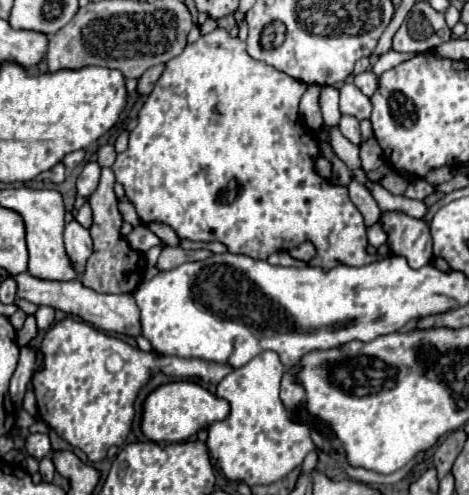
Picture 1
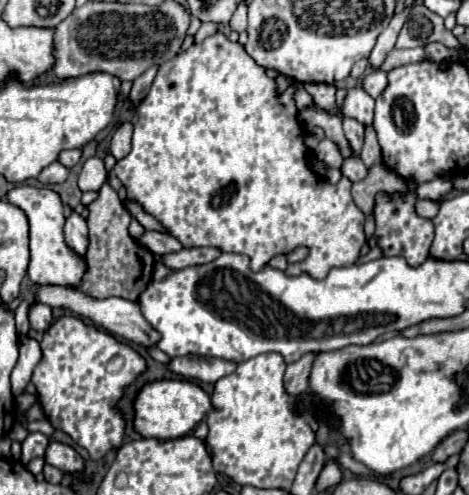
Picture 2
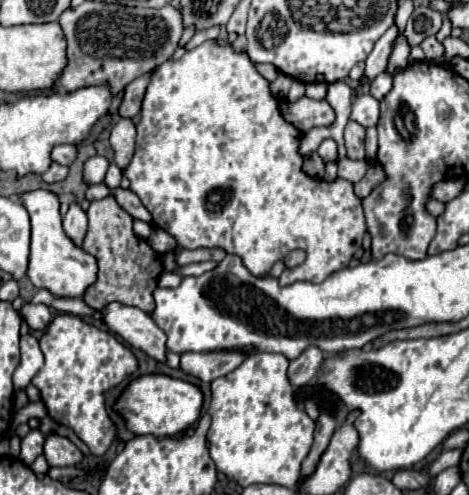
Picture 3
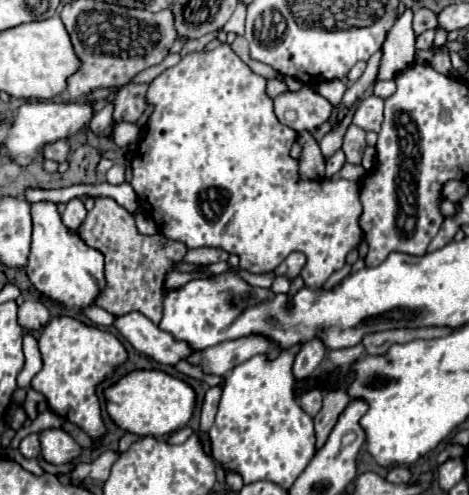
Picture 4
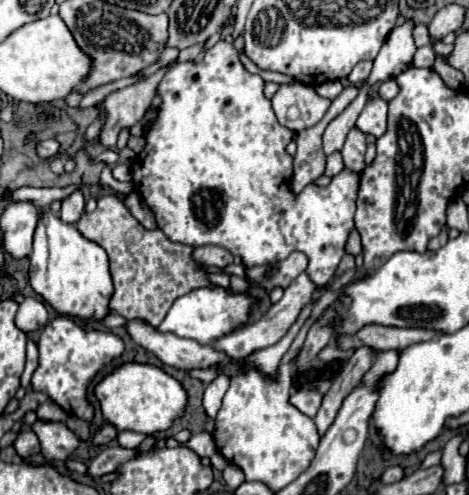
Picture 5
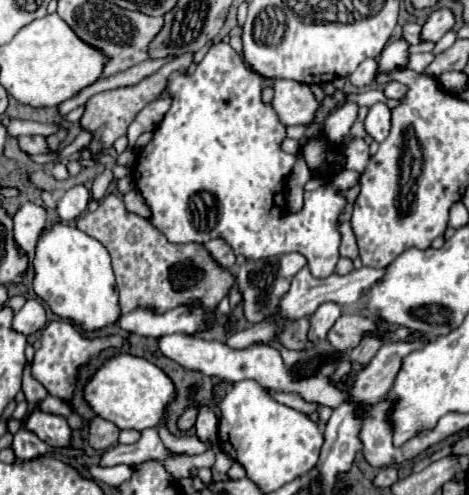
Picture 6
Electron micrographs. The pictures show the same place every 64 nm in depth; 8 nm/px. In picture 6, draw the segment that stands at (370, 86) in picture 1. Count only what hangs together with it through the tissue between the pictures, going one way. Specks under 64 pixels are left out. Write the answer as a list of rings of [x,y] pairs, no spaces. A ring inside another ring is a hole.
[[[390,82],[384,88],[384,94],[388,98],[402,98],[402,96],[406,96],[406,92],[408,92],[408,88],[404,88],[404,84],[400,84],[400,82]]]

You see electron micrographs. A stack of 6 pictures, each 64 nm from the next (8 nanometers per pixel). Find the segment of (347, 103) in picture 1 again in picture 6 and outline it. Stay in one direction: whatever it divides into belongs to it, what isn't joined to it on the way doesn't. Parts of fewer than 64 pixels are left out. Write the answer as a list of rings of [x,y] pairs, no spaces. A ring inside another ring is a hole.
[[[378,102],[374,106],[370,106],[370,112],[364,120],[364,128],[366,132],[376,140],[376,142],[384,142],[388,138],[392,126],[392,116],[390,116],[390,108],[384,102]]]

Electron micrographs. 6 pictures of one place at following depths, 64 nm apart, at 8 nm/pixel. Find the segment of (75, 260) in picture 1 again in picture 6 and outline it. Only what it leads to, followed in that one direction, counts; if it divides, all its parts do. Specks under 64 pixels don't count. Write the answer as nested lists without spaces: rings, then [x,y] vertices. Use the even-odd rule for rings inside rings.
[[[78,184],[74,188],[70,188],[68,192],[64,192],[64,196],[60,198],[58,202],[58,216],[62,220],[76,220],[86,208],[88,208],[88,202],[90,202],[90,192],[84,184]]]

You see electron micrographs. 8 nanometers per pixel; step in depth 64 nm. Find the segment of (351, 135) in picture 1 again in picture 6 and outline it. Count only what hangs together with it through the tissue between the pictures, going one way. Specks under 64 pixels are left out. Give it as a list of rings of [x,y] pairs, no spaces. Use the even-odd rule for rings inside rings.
[[[352,140],[346,148],[346,168],[354,172],[362,172],[370,160],[370,148],[364,140]]]

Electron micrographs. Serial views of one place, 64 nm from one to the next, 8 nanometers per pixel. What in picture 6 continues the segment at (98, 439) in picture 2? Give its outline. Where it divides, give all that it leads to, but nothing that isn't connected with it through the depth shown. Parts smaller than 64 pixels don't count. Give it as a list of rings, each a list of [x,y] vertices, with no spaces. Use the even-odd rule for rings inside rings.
[[[60,320],[60,322],[50,322],[44,332],[42,332],[42,346],[36,350],[34,354],[34,360],[32,360],[32,374],[36,380],[40,380],[46,390],[52,394],[52,396],[58,396],[58,398],[64,398],[68,402],[68,398],[72,398],[72,390],[74,390],[74,380],[76,380],[76,368],[90,360],[94,354],[98,354],[100,350],[104,348],[110,348],[110,346],[120,346],[122,344],[122,338],[120,336],[110,336],[110,338],[94,338],[94,340],[88,340],[84,336],[80,336],[76,332],[76,328],[66,322],[66,320]]]

